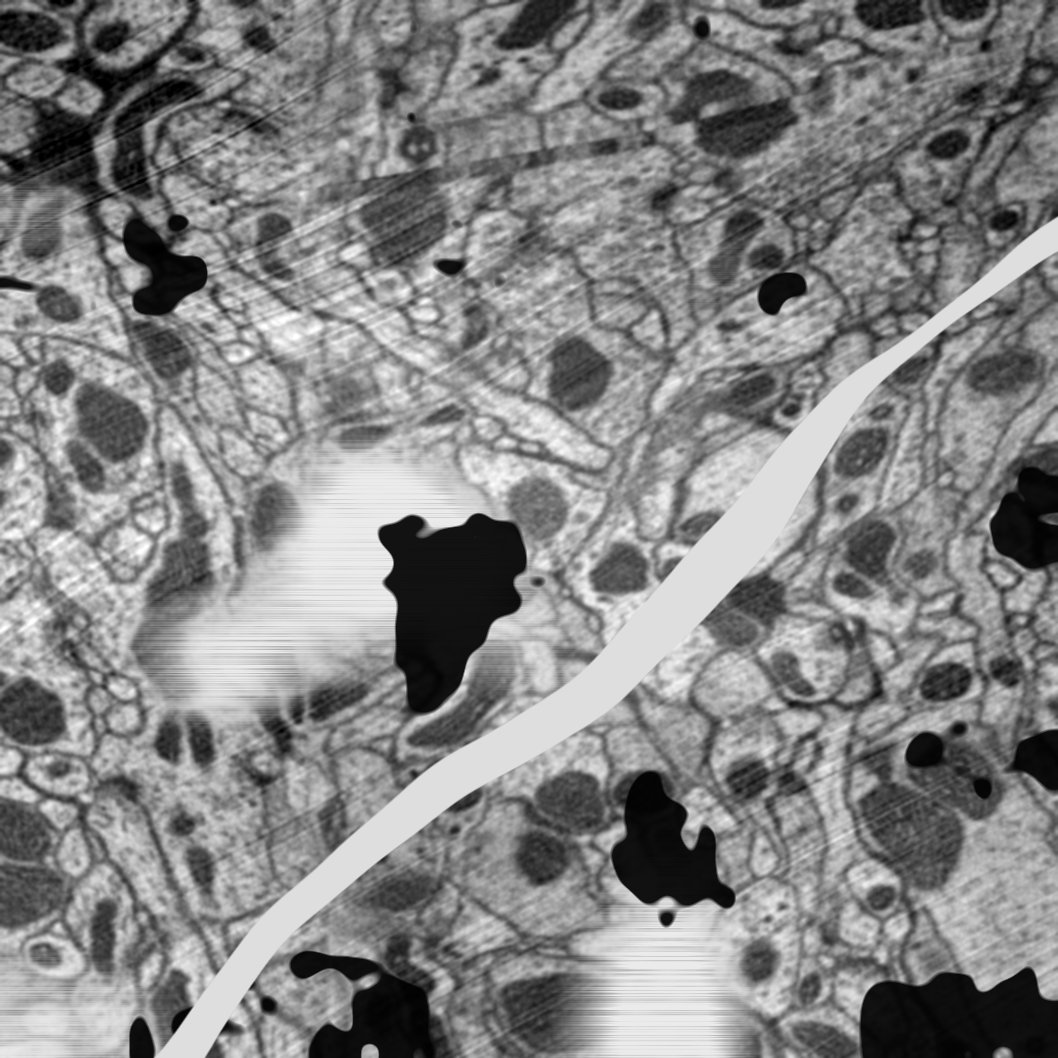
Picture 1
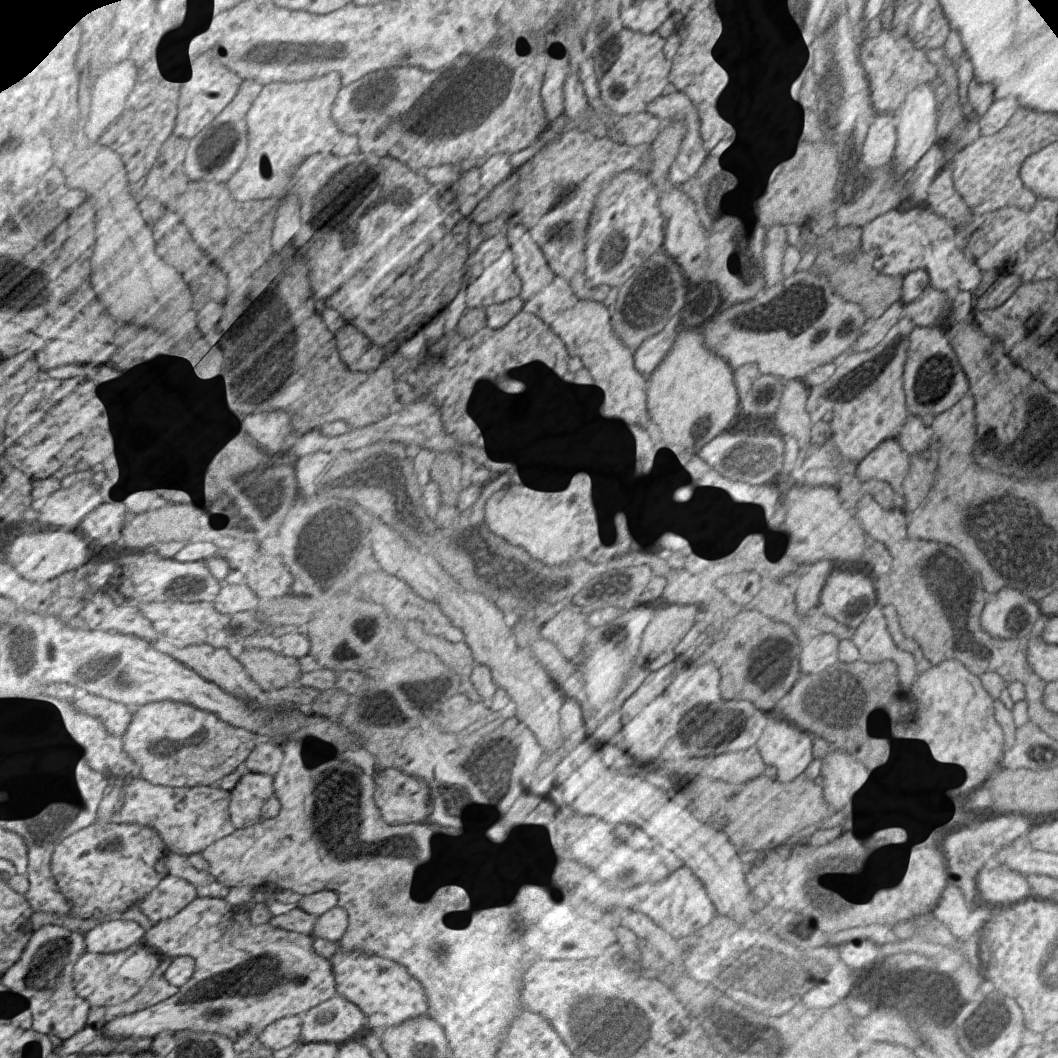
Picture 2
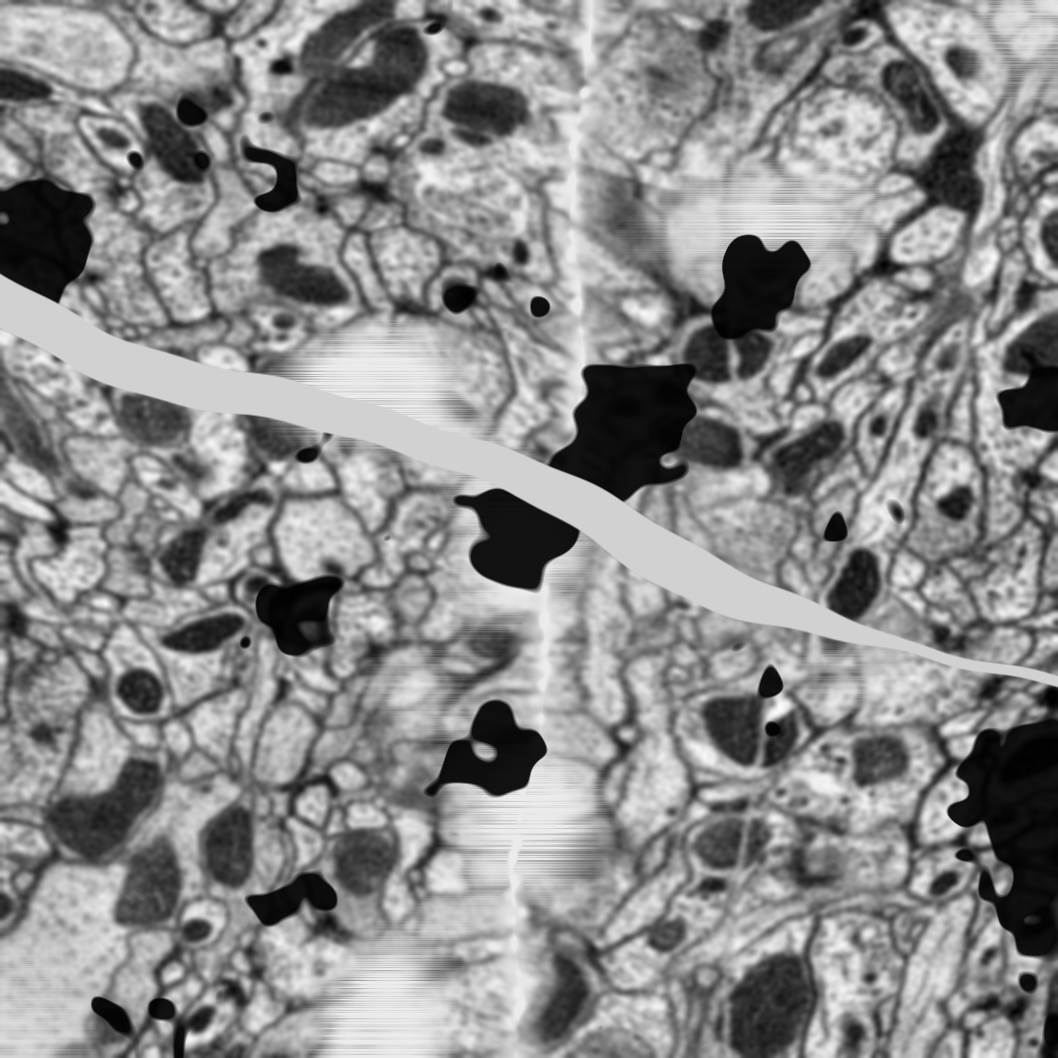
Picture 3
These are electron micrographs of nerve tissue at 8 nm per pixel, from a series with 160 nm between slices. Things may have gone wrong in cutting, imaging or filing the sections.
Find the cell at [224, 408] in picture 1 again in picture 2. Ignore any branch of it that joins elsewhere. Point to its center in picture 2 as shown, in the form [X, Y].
[269, 670]

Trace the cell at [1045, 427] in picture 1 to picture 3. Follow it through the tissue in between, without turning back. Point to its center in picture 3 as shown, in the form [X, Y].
[31, 482]

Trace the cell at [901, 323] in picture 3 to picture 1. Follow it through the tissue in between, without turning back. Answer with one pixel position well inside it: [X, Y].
[194, 306]

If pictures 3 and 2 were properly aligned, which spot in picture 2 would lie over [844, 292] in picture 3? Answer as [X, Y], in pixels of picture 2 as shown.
[135, 546]

